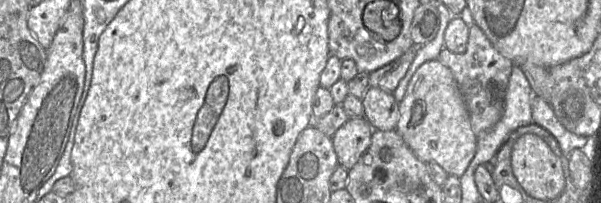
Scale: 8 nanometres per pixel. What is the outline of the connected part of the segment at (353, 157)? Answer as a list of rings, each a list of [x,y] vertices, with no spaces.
[[[364,117],[349,118],[331,137],[339,165],[351,169],[371,144],[373,128]]]

